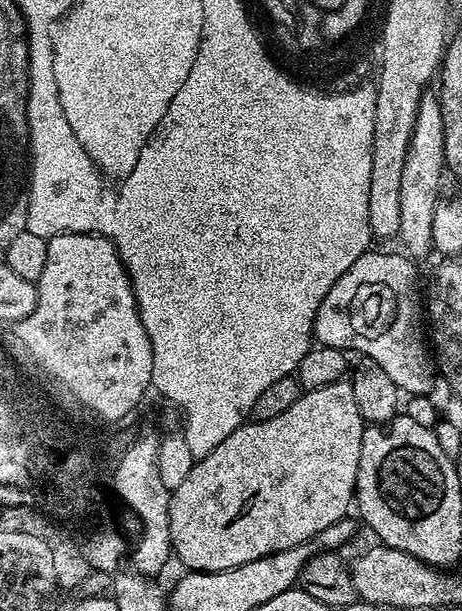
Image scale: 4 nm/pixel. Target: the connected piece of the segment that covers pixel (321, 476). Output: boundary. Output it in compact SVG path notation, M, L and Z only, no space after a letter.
M345 378L331 382L331 386L323 386L310 392L302 391L295 406L283 410L283 414L279 414L276 418L242 424L235 430L235 434L231 434L231 438L223 438L223 442L219 442L219 446L215 446L215 450L211 450L211 454L196 461L191 474L187 474L187 478L183 478L183 482L178 488L172 489L169 498L169 533L173 543L172 555L176 559L178 556L186 564L184 567L190 572L218 572L235 566L243 566L243 562L255 562L255 558L263 558L267 554L275 554L279 550L287 550L291 546L310 543L323 530L327 530L327 526L346 519L348 512L345 511L354 503L361 439L366 427L364 418L359 414L359 406L355 406L355 390L351 390L349 380Z

